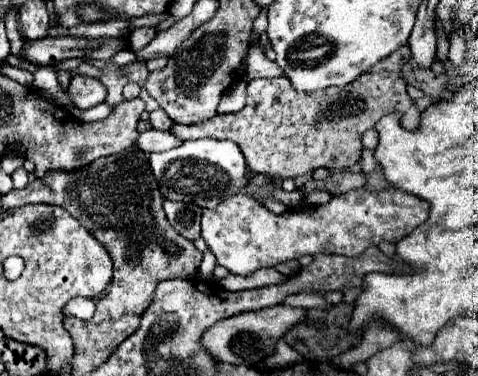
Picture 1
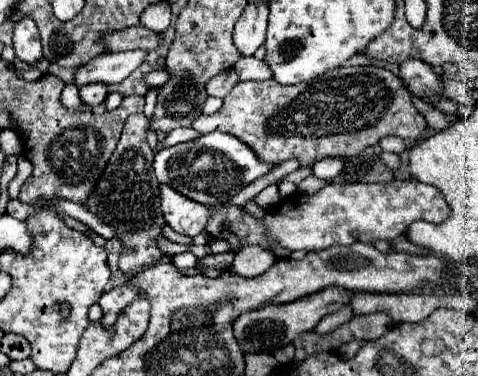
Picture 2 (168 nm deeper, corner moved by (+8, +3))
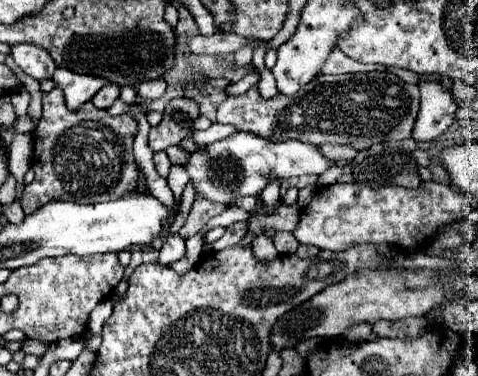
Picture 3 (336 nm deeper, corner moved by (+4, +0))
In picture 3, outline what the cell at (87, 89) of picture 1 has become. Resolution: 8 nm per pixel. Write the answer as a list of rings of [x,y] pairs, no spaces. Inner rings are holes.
[[[108,83],[104,85],[92,99],[92,103],[98,107],[98,109],[108,109],[120,95],[120,87],[116,87],[114,83]]]

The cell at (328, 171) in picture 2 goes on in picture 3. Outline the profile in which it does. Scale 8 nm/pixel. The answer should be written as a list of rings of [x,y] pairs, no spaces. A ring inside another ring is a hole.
[[[236,133],[224,141],[208,145],[204,151],[190,153],[186,171],[194,181],[198,195],[204,195],[218,203],[230,203],[236,197],[258,195],[272,179],[288,179],[300,175],[322,175],[334,163],[328,161],[316,145],[302,143],[298,139],[270,141],[252,133]]]

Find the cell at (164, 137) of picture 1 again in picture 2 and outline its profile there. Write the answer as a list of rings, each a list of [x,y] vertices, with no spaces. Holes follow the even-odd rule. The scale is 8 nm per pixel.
[[[176,128],[176,130],[168,132],[164,140],[158,142],[158,148],[166,148],[166,146],[174,146],[174,144],[182,144],[182,142],[194,140],[196,136],[200,136],[200,134],[198,134],[196,130],[192,130],[192,128]]]

